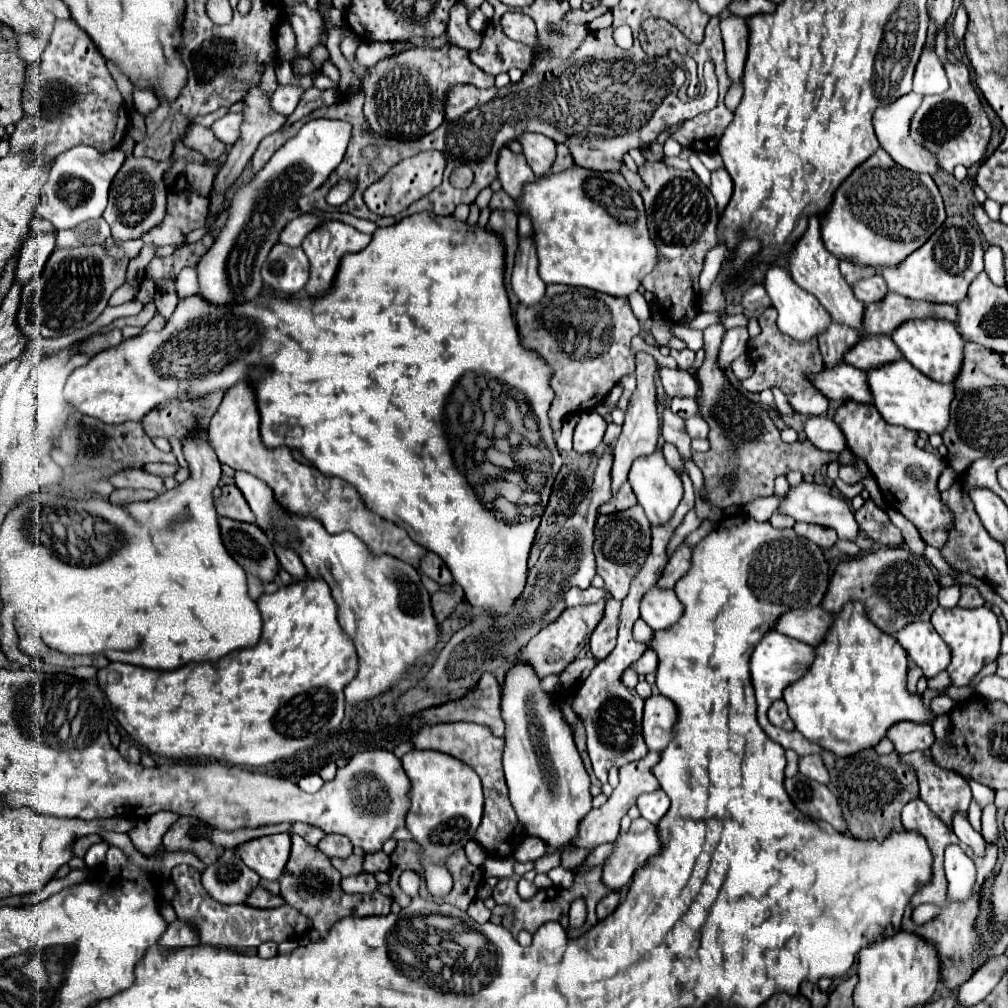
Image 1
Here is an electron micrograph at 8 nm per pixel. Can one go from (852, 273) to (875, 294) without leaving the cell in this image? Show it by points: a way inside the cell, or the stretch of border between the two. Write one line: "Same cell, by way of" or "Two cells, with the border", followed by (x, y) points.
Two cells, with the border (853, 287), (860, 280), (871, 278), (872, 276), (875, 276), (878, 272)

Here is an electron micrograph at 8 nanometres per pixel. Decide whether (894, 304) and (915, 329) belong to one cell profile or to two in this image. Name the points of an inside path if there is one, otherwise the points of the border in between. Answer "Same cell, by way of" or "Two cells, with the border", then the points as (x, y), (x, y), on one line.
Two cells, with the border (891, 336), (904, 322), (926, 318), (948, 320), (948, 322), (955, 324), (955, 327), (958, 329)

